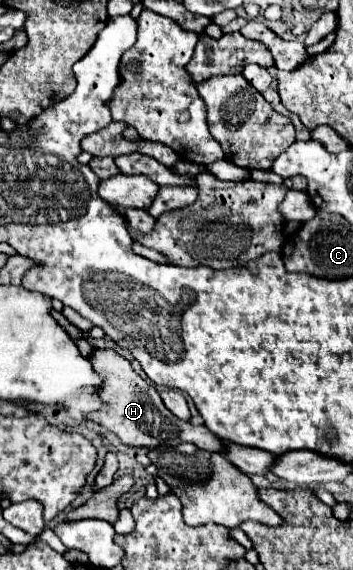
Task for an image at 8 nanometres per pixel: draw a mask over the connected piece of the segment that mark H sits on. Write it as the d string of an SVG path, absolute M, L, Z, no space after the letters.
M93 348L89 360L93 370L101 376L99 396L103 402L103 408L91 414L89 418L115 432L125 444L153 448L159 444L177 446L181 442L191 442L209 452L223 452L223 442L217 436L213 436L205 426L193 426L191 422L173 418L173 414L165 410L159 392L131 368L131 362L127 358L117 354L113 348Z

